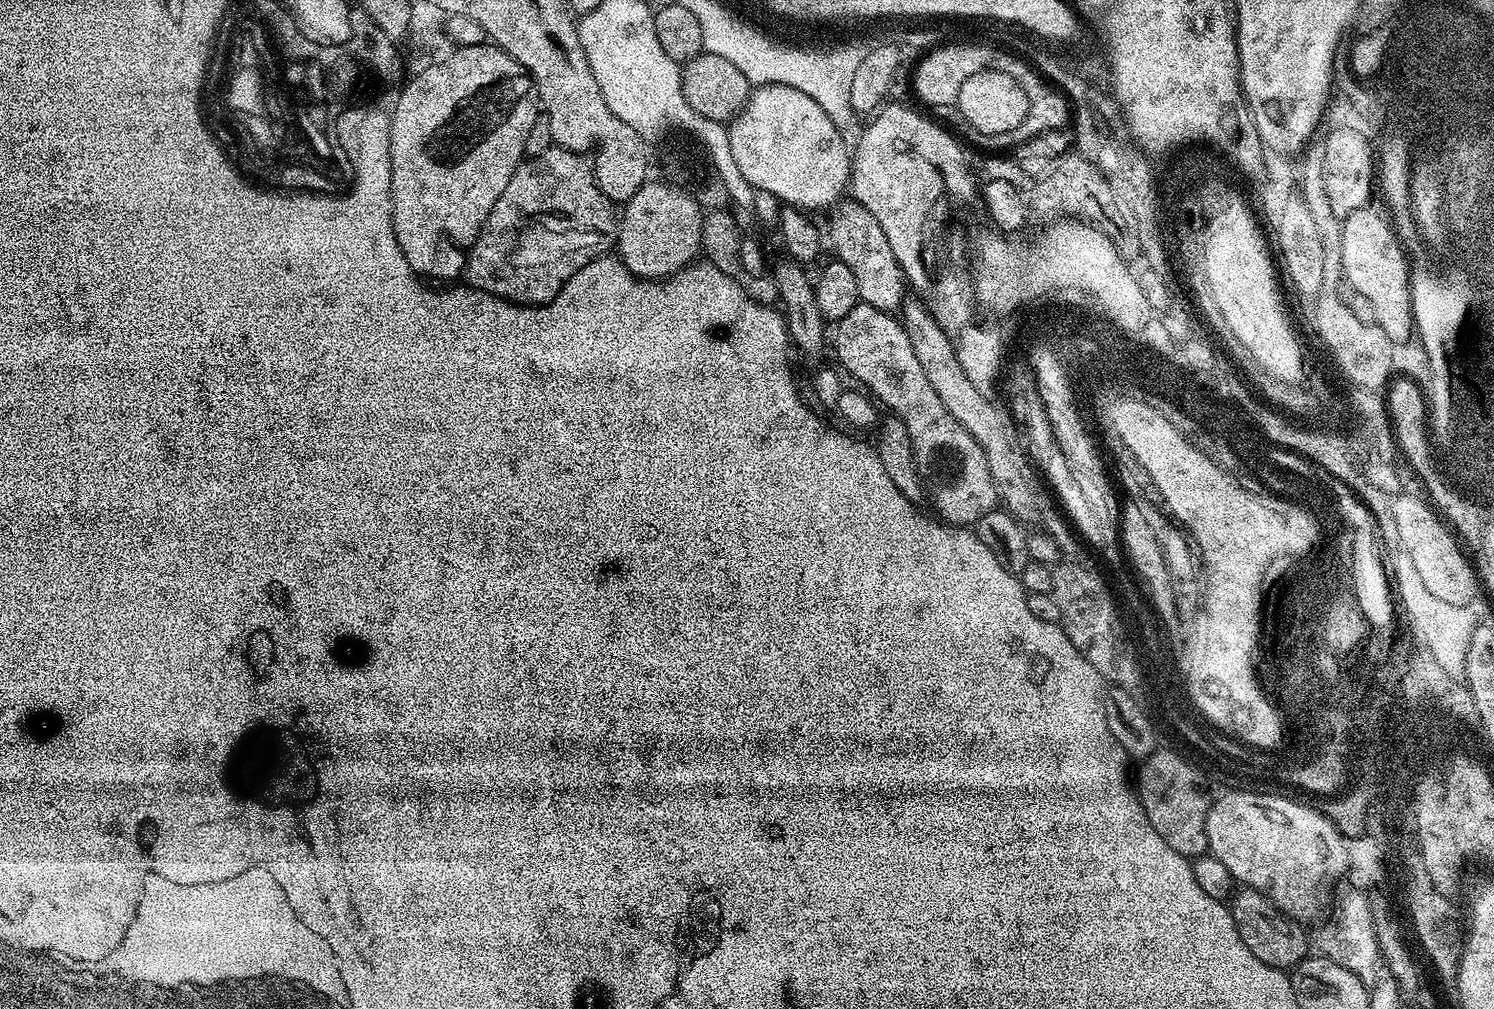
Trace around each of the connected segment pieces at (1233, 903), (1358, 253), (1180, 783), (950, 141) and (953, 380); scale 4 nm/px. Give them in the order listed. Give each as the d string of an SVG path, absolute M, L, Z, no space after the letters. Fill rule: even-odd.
M1247 886L1241 887L1230 901L1230 911L1242 942L1250 946L1250 954L1254 954L1254 958L1262 958L1262 962L1275 968L1291 970L1309 955L1310 936L1300 929L1303 927L1297 921L1285 914L1270 898L1266 898L1266 894Z
M1369 206L1367 208L1359 208L1358 210L1354 210L1348 216L1343 217L1343 224L1341 226L1342 230L1342 270L1344 271L1343 279L1346 281L1346 284L1349 284L1349 289L1352 292L1357 292L1358 294L1362 294L1365 298L1370 301L1370 306L1374 306L1374 318L1376 319L1376 325L1382 330L1386 330L1386 334L1392 341L1400 342L1400 340L1408 340L1410 338L1413 339L1414 336L1414 327L1413 327L1413 319L1411 312L1411 298L1410 292L1412 288L1410 287L1410 260L1404 257L1404 248L1400 243L1402 243L1401 237L1398 235L1395 227L1386 219L1385 213L1383 211L1375 212L1375 207Z
M1164 746L1157 747L1139 765L1140 784L1138 780L1138 795L1146 814L1150 818L1150 826L1162 834L1162 838L1178 854L1189 858L1203 856L1208 852L1208 835L1206 834L1206 818L1210 807L1210 795L1204 789L1204 776L1187 760L1184 756L1179 756L1176 752Z
M885 103L871 117L868 129L854 144L851 153L852 174L850 196L874 216L878 226L894 250L894 258L910 284L918 282L918 240L906 238L906 226L902 224L902 202L904 202L904 166L970 166L964 155L965 145L943 123L925 117L912 108L903 108L903 103Z
M905 299L903 312L904 333L914 346L914 358L918 358L918 366L922 366L922 374L926 374L930 387L934 389L934 394L938 394L942 406L946 406L950 415L969 432L974 442L978 442L978 446L982 446L983 451L1000 446L1000 432L1006 427L1006 421L1000 417L999 410L995 408L996 404L978 394L977 388L966 378L962 364L955 354L953 339L938 326L936 319L919 299Z

